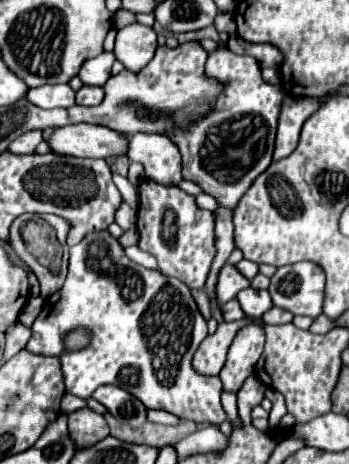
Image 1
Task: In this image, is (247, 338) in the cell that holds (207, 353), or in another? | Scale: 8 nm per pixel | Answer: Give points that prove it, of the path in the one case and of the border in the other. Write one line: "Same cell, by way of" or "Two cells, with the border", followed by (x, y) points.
Two cells, with the border (219, 375), (237, 332), (245, 326), (256, 323)

